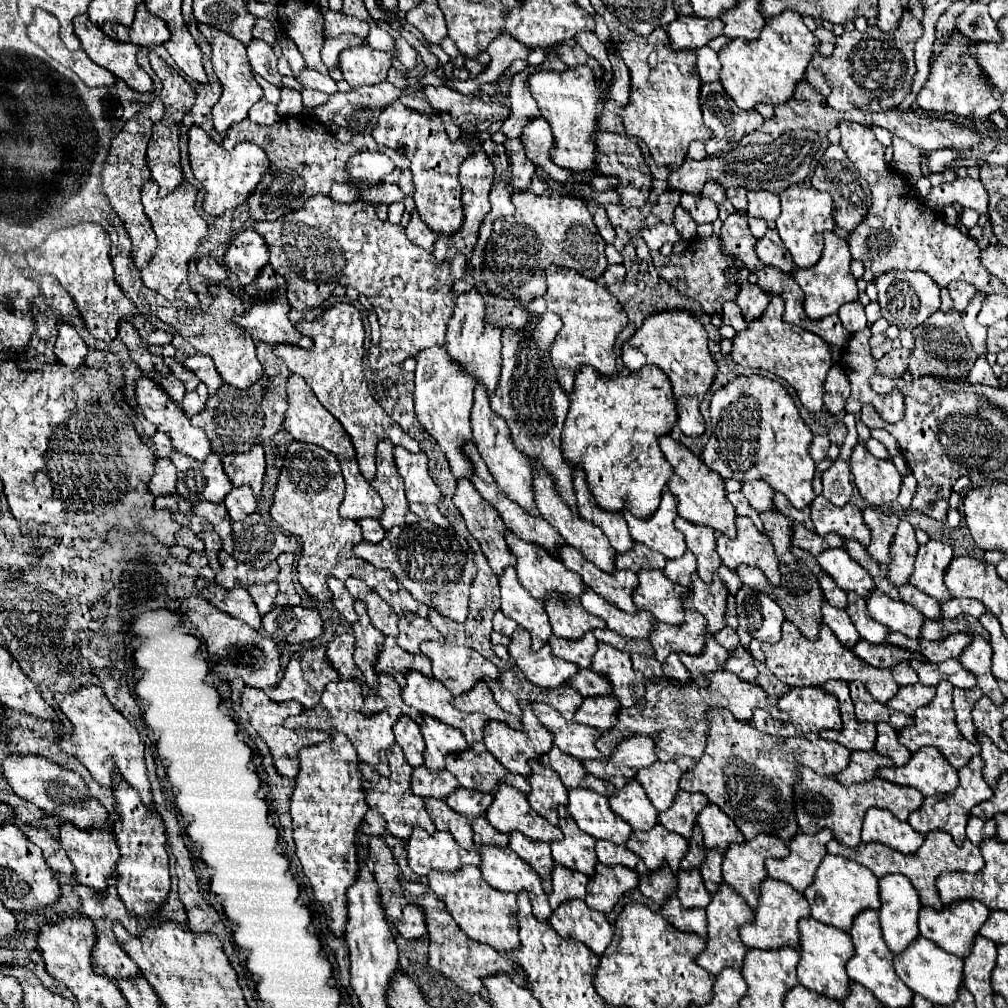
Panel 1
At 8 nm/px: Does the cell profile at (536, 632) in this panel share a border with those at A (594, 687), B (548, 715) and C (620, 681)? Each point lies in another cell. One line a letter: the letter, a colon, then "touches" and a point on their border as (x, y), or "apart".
A: apart
B: apart
C: apart

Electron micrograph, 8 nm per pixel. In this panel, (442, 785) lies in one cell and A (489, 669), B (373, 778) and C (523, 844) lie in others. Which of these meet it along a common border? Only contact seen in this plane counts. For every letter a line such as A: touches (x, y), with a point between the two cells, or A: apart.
A: apart
B: touches (411, 788)
C: apart

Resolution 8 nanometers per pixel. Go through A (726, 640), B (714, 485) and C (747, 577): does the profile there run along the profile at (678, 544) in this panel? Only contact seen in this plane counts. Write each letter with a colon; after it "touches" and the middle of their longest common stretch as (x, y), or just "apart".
A: apart
B: touches (674, 499)
C: apart

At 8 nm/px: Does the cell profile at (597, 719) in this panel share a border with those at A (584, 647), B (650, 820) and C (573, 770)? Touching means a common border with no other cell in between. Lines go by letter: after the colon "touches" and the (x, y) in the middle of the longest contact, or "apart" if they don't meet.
A: apart
B: apart
C: apart

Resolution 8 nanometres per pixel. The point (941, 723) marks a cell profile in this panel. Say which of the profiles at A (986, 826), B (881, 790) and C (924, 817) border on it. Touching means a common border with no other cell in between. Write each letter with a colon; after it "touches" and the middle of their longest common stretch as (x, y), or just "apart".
A: apart
B: apart
C: touches (969, 761)

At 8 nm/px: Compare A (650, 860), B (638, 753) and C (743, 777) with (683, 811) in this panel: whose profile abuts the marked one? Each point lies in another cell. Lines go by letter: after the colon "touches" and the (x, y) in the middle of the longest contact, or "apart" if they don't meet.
A: touches (673, 831)
B: apart
C: touches (695, 792)

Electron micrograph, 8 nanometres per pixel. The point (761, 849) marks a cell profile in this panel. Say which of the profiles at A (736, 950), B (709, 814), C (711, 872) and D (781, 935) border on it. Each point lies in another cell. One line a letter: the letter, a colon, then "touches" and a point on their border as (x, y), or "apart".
A: touches (739, 895)
B: touches (734, 842)
C: touches (721, 867)
D: touches (760, 893)

